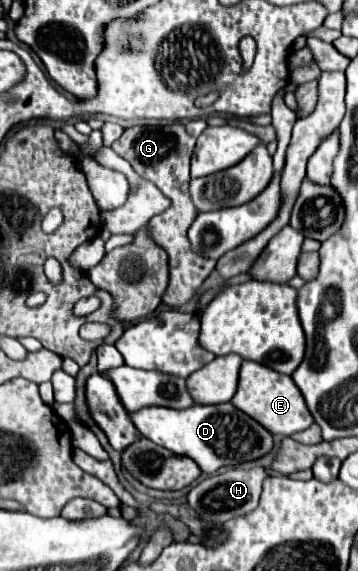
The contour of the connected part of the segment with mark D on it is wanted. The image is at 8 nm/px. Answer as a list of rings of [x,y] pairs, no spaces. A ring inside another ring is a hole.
[[[229,402],[217,406],[193,406],[187,410],[143,408],[129,416],[145,438],[177,456],[189,456],[205,474],[215,474],[221,466],[237,466],[259,460],[273,448],[273,434]]]

